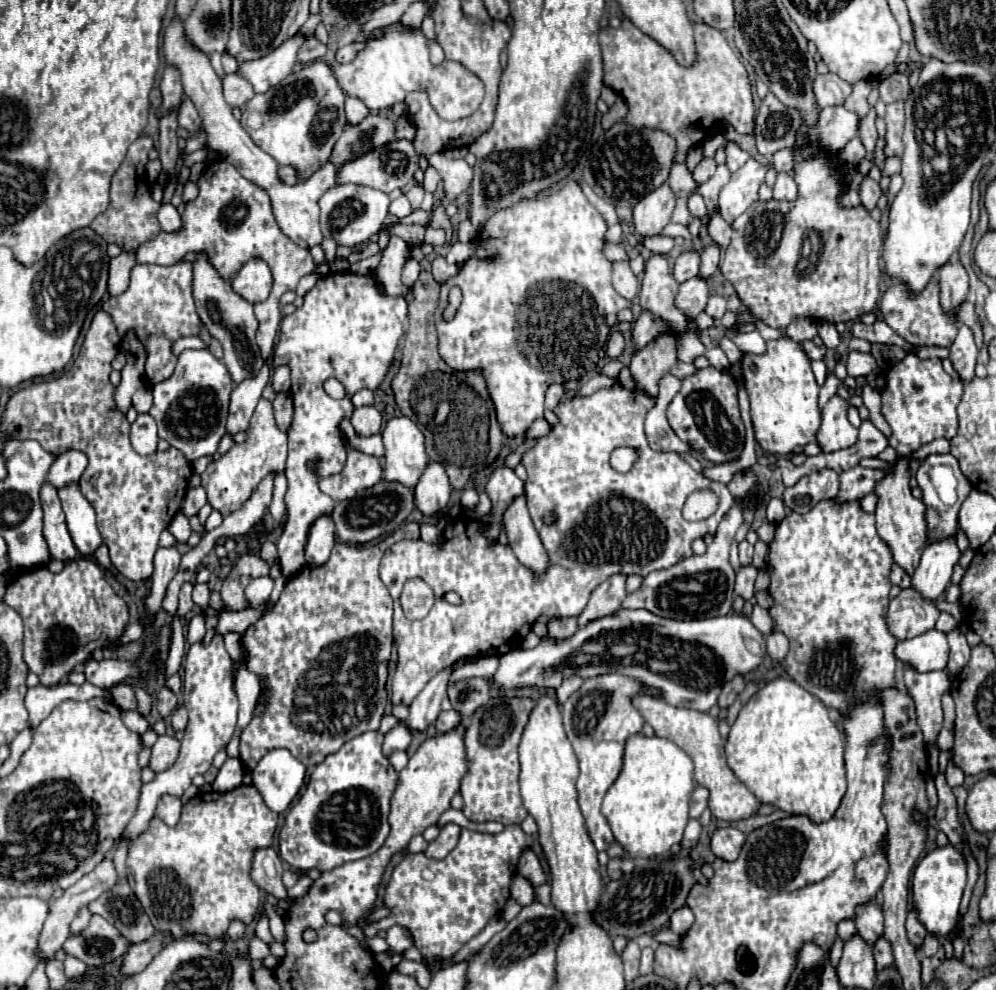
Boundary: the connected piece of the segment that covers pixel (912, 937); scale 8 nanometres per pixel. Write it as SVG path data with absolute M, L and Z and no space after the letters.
M911 909L909 913L907 913L907 937L909 937L909 941L915 945L915 947L919 947L921 943L923 943L923 937L927 935L927 929L923 927L923 923L919 921L919 917L917 917L917 909Z

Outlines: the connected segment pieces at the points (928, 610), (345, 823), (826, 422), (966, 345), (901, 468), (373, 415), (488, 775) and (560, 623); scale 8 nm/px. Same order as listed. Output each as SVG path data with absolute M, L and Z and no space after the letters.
M913 587L901 589L901 593L891 599L887 611L887 627L895 639L911 639L935 627L939 611L931 601L925 601Z
M369 731L353 741L347 741L337 753L325 757L321 765L309 777L309 785L301 799L291 807L289 815L285 817L285 825L279 835L279 855L291 869L319 869L331 871L337 865L347 861L363 859L373 855L385 843L389 835L389 801L397 787L397 771L391 767L389 759L383 753L383 733Z
M837 393L823 407L823 419L817 431L817 443L823 451L845 449L857 441L857 427L853 427L847 419L849 407L851 399L843 399Z
M959 325L959 333L953 341L953 345L949 347L951 351L951 363L955 367L955 371L961 375L961 379L971 381L975 377L975 359L977 359L977 345L973 339L973 329L967 325Z
M909 461L895 463L895 471L875 487L875 493L879 495L879 503L875 509L877 533L889 545L893 561L901 569L905 569L907 575L913 575L919 565L921 553L927 547L929 525L925 521L925 503L921 499L913 499L909 489Z
M357 407L351 417L351 425L355 427L357 435L369 437L381 431L381 413L375 407Z
M493 697L473 713L471 723L465 731L469 771L461 781L461 795L465 799L463 815L469 821L497 821L503 825L513 825L521 823L527 817L517 783L517 745L533 707L535 701L527 697Z
M563 617L549 623L549 637L565 639L577 631L577 617Z

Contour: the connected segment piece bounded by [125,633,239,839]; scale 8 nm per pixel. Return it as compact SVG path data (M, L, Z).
M215 635L207 645L195 643L191 645L185 661L185 679L183 679L183 705L189 711L189 723L185 727L185 737L181 741L181 753L173 767L163 773L157 773L155 781L145 783L141 787L139 809L131 823L127 825L125 833L133 839L143 833L155 813L155 805L159 797L164 794L183 797L185 789L191 785L195 775L203 775L211 763L215 753L223 751L227 743L233 739L237 729L237 713L239 701L235 695L235 667L233 659L223 645L223 635Z

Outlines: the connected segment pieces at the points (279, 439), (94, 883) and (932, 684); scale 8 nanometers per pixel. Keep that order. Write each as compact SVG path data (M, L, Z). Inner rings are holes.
M261 399L257 403L257 409L255 409L251 423L249 423L249 429L247 429L247 441L241 443L241 445L235 443L221 459L209 463L207 471L201 475L201 485L207 491L207 501L223 517L241 509L241 505L251 497L253 489L265 479L266 475L284 473L287 454L287 433L277 429L271 401Z
M105 857L91 873L83 875L75 885L71 885L69 889L65 889L63 897L61 899L55 899L51 901L51 913L45 921L45 927L41 931L41 937L39 937L39 951L41 951L41 959L51 959L55 951L59 951L65 943L65 939L69 937L69 923L73 921L73 917L83 909L87 907L91 901L95 901L101 893L105 893L105 889L111 889L113 885L117 883L117 869L115 869L115 863Z
M903 663L903 683L917 709L917 723L925 735L925 743L933 743L943 723L941 695L949 691L951 681L945 671L919 673Z

